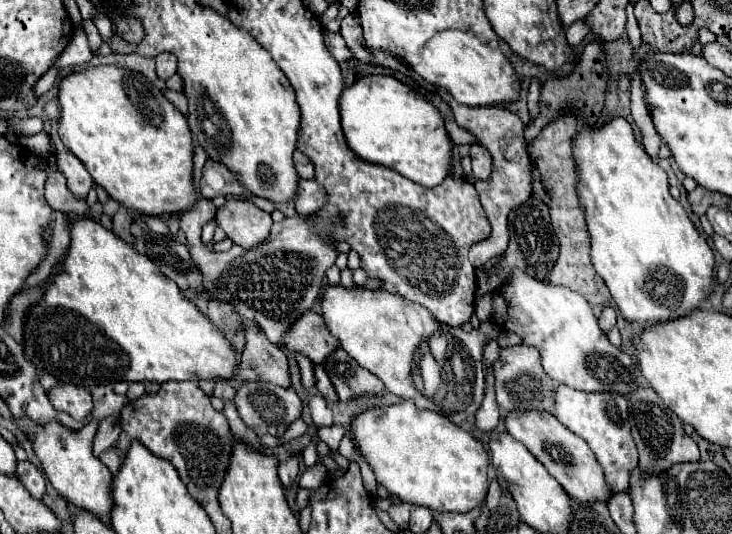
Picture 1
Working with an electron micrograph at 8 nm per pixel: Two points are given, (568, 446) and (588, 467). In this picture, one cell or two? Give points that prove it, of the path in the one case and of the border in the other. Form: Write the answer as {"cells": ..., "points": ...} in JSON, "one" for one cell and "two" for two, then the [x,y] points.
{"cells":"one","points":[[581,458]]}

